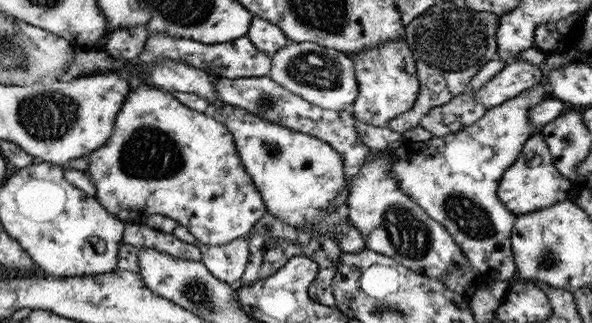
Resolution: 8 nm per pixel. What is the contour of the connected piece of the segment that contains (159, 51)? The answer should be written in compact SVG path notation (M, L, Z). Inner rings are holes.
M155 32L148 36L137 60L142 65L155 64L161 58L179 60L192 65L215 79L236 79L237 77L264 77L270 70L270 55L261 52L251 44L247 36L239 37L225 43L202 44L190 39L175 38L167 34Z

